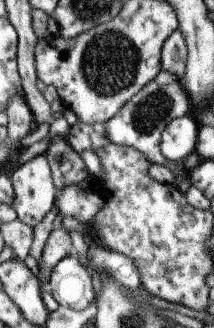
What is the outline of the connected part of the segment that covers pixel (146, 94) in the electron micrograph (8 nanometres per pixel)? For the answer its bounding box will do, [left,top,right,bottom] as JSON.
[104,80,190,168]

